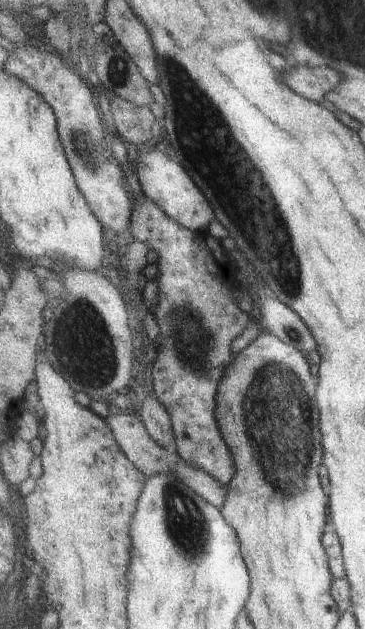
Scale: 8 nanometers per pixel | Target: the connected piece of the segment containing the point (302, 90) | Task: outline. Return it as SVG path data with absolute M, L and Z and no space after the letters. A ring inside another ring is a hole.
M294 66L294 70L290 70L284 76L286 84L290 84L290 88L294 88L294 92L322 102L326 98L328 92L340 89L346 76L342 74L342 70L334 70L334 68L310 68L310 66Z

